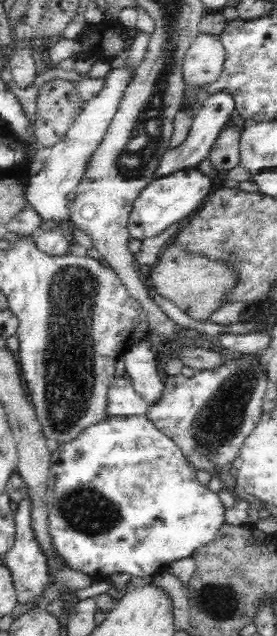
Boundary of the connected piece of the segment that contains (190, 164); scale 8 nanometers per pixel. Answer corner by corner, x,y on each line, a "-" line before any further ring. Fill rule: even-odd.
220,89
212,95
206,95
206,101
198,107
198,113
194,115
194,123
192,123
192,129
186,137
186,141
180,145
180,147
174,147
174,149
168,149
168,153
164,153
164,159
160,161
160,169
156,169
156,179
162,179
166,175
172,175
174,171
186,171
186,169
198,169
202,161
206,161
210,157
210,149
214,147
216,139
220,137
222,129
226,127
228,119
232,117
232,113
236,111
236,103
232,99
232,93
226,89

